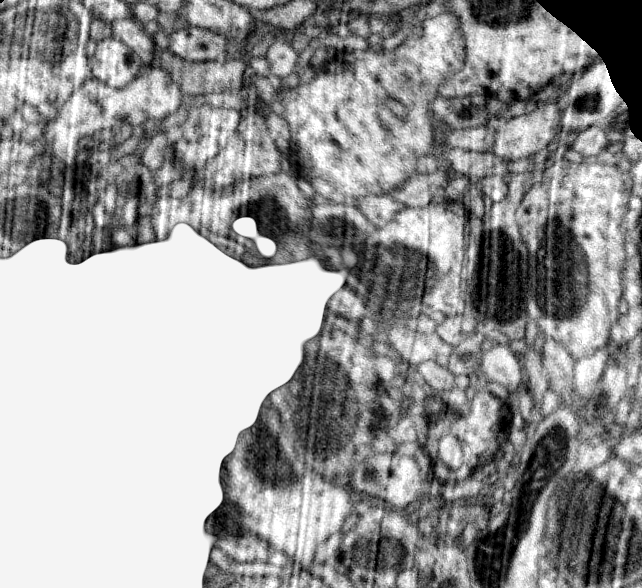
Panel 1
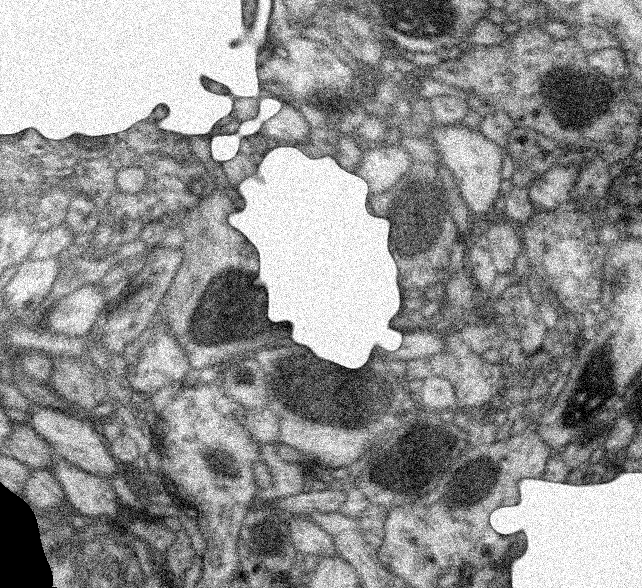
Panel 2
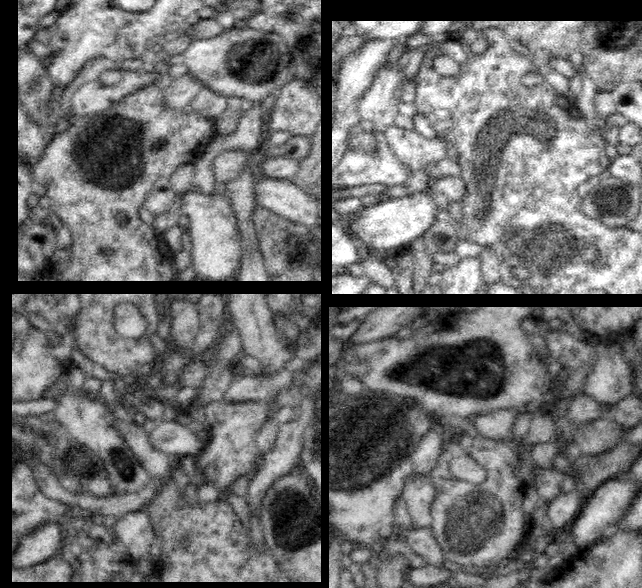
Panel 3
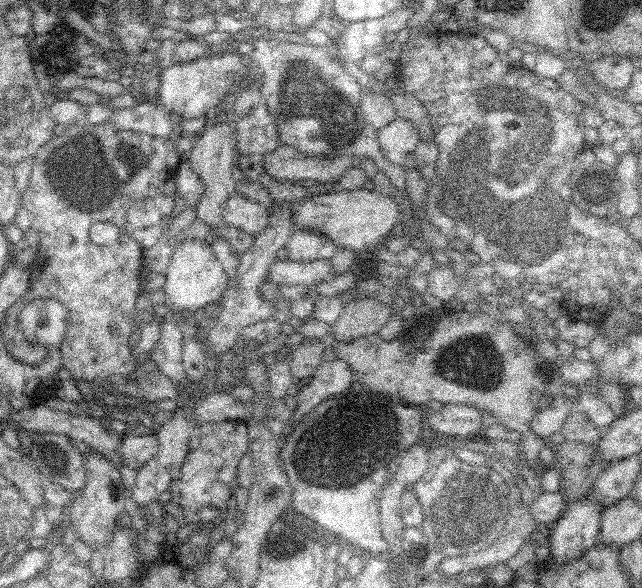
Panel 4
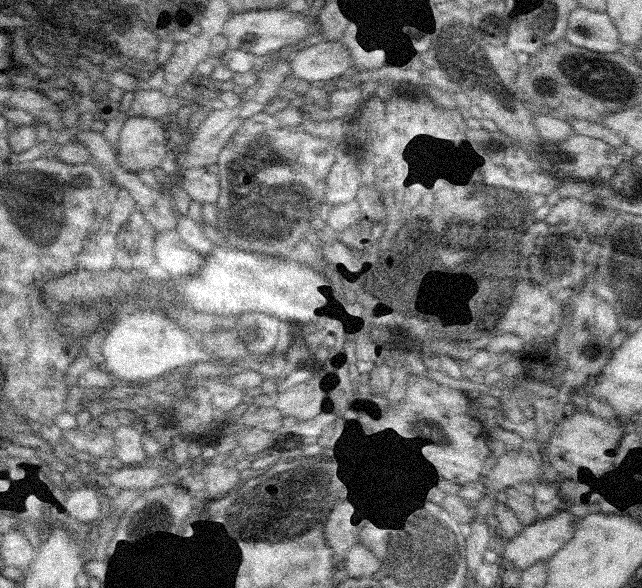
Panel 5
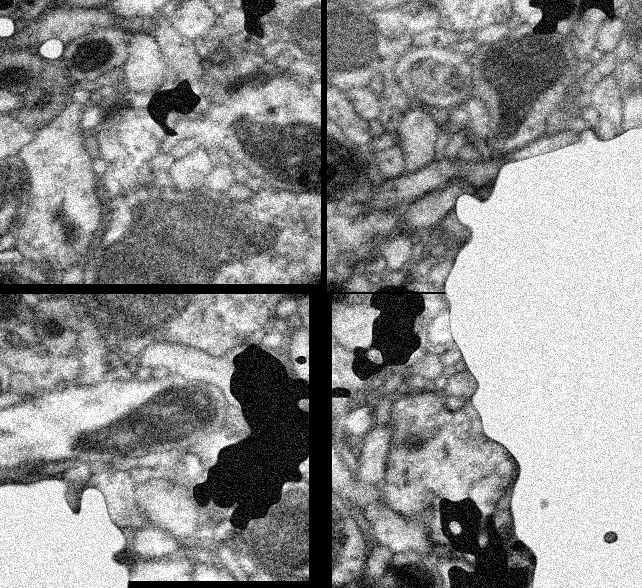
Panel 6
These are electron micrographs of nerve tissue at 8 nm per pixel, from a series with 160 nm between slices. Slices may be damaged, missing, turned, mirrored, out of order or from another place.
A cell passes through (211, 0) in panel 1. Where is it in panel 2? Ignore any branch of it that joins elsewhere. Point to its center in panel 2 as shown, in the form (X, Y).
(79, 443)

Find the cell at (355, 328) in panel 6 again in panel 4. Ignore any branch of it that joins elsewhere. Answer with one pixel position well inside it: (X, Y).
(361, 317)

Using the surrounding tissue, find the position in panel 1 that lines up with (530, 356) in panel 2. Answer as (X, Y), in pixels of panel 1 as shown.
(498, 419)

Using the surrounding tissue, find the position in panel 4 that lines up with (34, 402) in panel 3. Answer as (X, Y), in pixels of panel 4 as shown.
(23, 409)

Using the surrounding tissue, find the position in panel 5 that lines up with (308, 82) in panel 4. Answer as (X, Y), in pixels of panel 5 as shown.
(268, 137)

